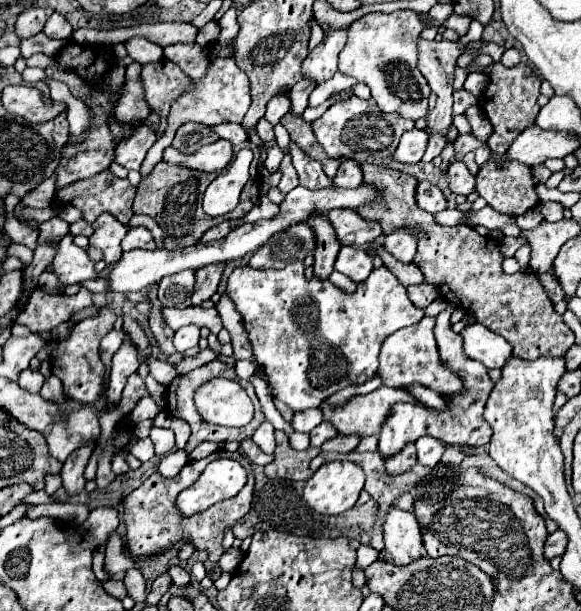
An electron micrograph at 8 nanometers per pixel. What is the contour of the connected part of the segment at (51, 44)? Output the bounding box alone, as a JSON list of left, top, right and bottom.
[20,33,64,59]

